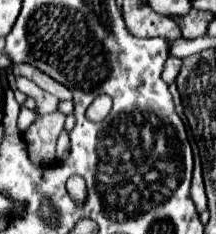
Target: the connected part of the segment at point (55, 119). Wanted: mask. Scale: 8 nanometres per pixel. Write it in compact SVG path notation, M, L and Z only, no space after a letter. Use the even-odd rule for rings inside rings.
M55 111L49 115L39 115L35 123L23 133L31 163L43 167L55 159L55 143L63 129L63 123L65 123L65 115Z

